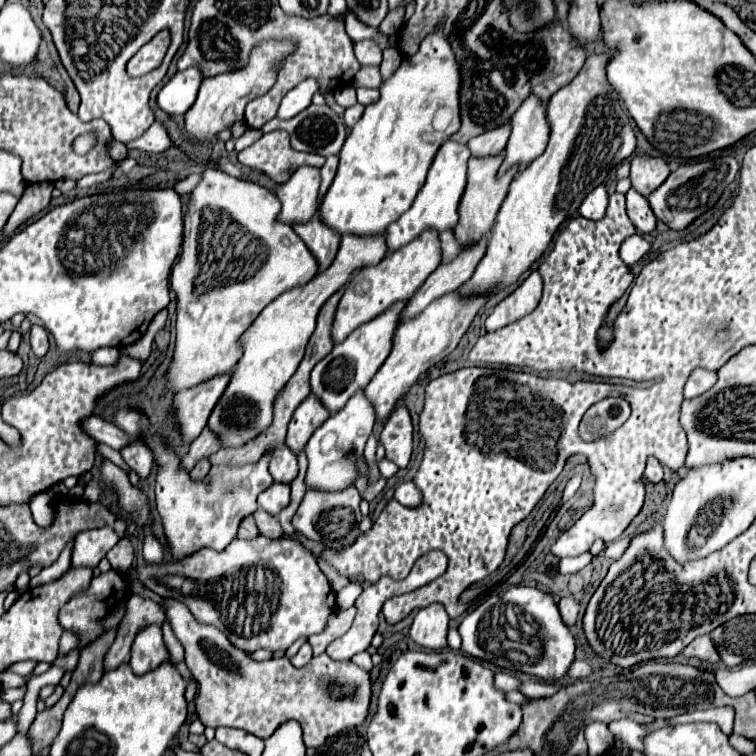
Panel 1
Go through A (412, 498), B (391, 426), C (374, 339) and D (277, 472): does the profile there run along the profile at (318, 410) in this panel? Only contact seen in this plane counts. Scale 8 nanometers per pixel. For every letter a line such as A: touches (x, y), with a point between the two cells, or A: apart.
A: apart
B: apart
C: touches (321, 402)
D: touches (289, 448)

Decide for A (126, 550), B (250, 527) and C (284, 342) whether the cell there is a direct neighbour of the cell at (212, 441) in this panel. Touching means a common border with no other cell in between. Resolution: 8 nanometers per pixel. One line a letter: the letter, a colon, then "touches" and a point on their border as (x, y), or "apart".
A: apart
B: apart
C: touches (216, 434)

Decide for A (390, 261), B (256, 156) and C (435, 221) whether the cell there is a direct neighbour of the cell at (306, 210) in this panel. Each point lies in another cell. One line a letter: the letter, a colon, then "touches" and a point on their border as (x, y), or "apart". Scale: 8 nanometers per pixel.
A: apart
B: touches (295, 171)
C: apart

